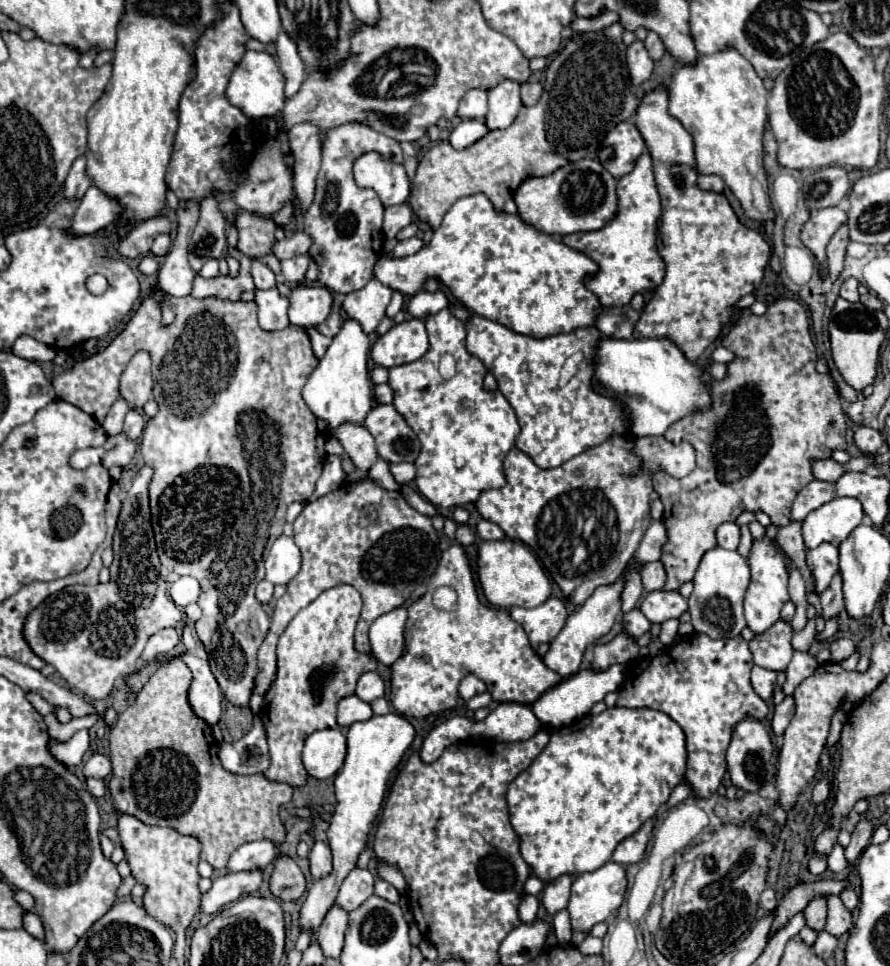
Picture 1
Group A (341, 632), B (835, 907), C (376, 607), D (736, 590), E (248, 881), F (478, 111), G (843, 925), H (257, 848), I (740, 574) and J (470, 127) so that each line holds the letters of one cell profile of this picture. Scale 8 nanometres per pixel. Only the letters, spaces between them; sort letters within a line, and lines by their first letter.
A
B G
C
D I
E
F
H
J

